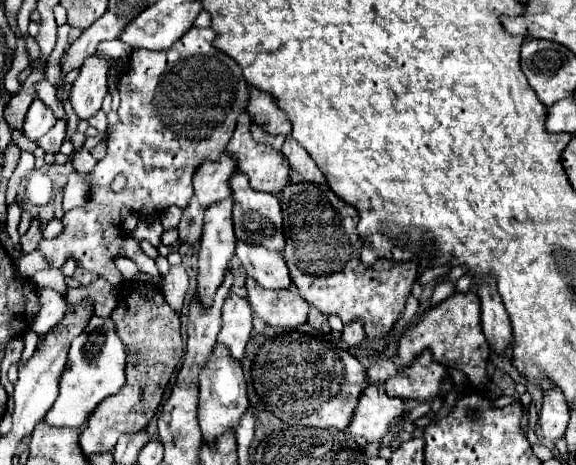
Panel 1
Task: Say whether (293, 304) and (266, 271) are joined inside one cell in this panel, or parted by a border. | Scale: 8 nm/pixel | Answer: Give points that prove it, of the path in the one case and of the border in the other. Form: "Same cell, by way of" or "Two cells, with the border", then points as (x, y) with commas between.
Two cells, with the border (248, 277), (257, 282), (259, 286), (274, 291), (289, 291), (292, 287), (294, 287)

